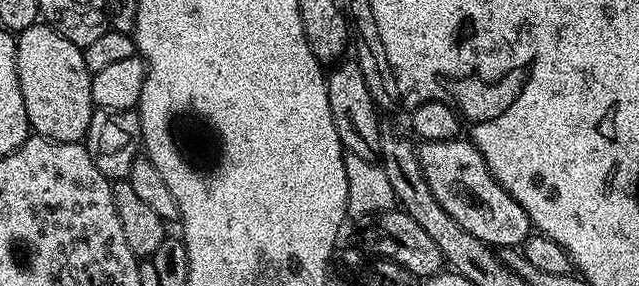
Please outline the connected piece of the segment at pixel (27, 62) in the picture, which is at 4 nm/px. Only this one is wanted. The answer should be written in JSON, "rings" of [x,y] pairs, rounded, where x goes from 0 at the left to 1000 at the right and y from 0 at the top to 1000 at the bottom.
{"rings":[[[64,73],[31,108],[25,143],[30,311],[36,311],[47,448],[86,493],[128,497],[149,385],[142,332],[146,266],[136,241],[131,175]]]}

